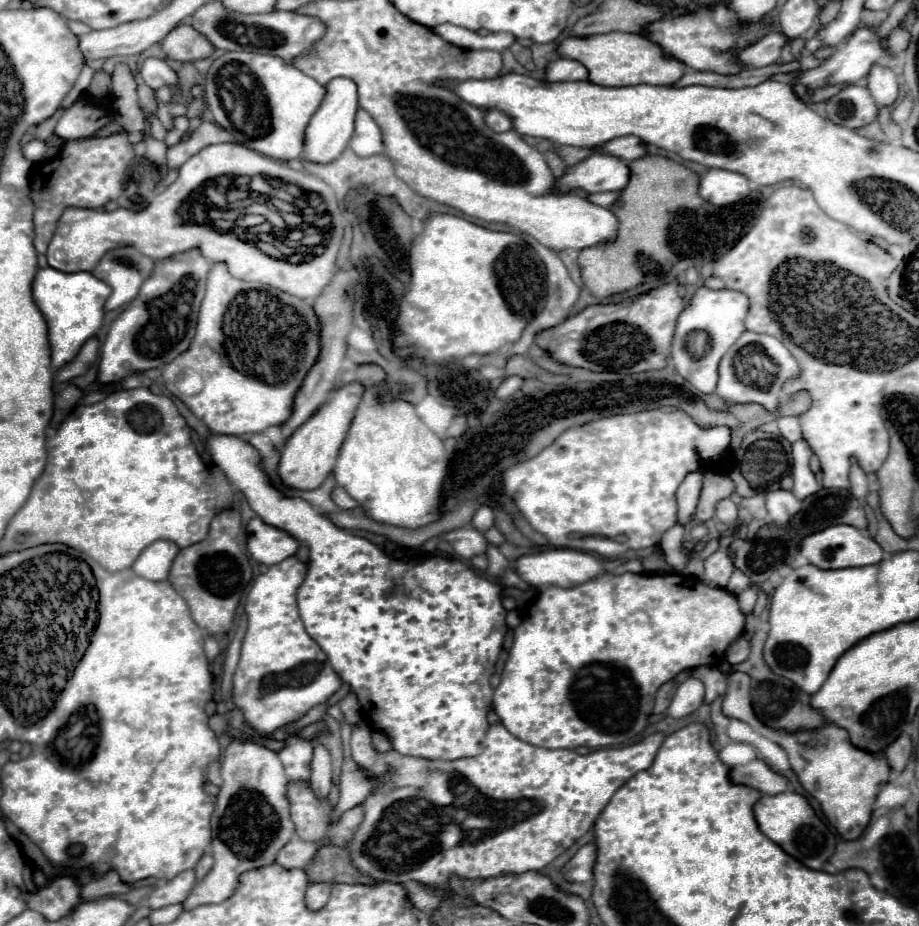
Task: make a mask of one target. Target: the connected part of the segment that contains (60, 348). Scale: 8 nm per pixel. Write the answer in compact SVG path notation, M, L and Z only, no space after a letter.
M42 268L42 270L38 270L38 274L34 278L32 292L34 292L34 300L48 324L52 366L56 370L60 370L78 354L80 346L88 338L92 338L98 332L98 328L102 326L104 302L112 290L106 282L100 282L90 272L66 274L66 272L58 272L54 268Z

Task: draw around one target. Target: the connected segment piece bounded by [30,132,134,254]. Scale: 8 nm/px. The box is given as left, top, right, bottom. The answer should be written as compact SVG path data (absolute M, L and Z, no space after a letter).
M116 132L104 138L76 138L64 142L58 156L42 160L30 172L30 200L34 202L34 248L44 254L54 234L60 214L70 208L102 208L106 202L122 194L124 172L134 158L134 148L126 132Z

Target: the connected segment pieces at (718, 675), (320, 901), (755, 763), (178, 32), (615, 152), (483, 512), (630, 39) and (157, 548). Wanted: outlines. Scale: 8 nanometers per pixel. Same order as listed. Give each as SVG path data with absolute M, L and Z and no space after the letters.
M700 666L692 670L692 676L702 680L706 686L704 702L710 704L714 698L722 696L726 692L726 676L716 666Z
M310 882L306 890L306 906L310 910L320 910L330 896L330 884L328 882Z
M752 760L744 766L730 768L730 780L760 790L762 794L780 794L788 790L788 780L776 774L764 760Z
M180 24L174 30L170 30L164 42L160 42L160 46L170 60L180 62L196 62L214 52L214 46L192 26L186 24Z
M622 136L606 142L604 146L598 148L598 152L612 154L612 156L624 160L624 162L630 162L630 160L636 160L636 158L644 156L646 148L644 148L644 142L640 138L636 138L636 136Z
M480 506L472 518L472 526L480 532L486 532L494 524L494 510L490 506Z
M608 32L586 38L564 38L556 52L562 58L576 60L586 66L588 82L598 86L636 86L636 84L652 84L652 86L672 86L686 72L686 66L676 60L662 58L662 50L640 34L626 32Z
M158 540L138 556L138 560L132 564L132 570L146 580L166 580L178 550L180 548L174 542Z

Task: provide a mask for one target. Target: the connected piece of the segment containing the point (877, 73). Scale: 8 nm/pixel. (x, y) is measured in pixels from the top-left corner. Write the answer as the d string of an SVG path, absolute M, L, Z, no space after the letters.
M876 64L868 74L868 90L880 108L888 108L898 98L898 78L890 68Z

